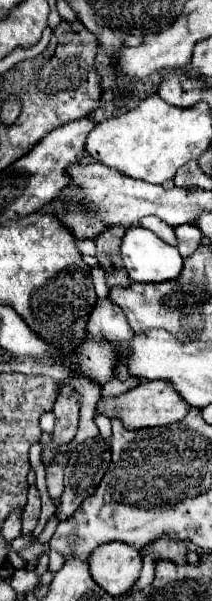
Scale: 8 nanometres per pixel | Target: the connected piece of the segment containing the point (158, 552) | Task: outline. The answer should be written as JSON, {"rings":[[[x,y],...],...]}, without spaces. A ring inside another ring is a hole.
{"rings":[[[167,536],[163,538],[157,538],[155,542],[151,542],[147,548],[141,550],[141,554],[151,554],[155,558],[155,562],[159,560],[175,560],[177,564],[187,564],[187,546],[181,542],[175,542]],[[179,556],[181,556],[181,562],[179,562]]]}

